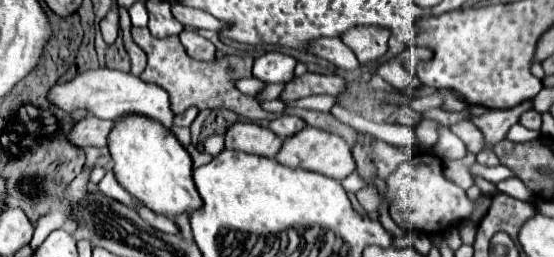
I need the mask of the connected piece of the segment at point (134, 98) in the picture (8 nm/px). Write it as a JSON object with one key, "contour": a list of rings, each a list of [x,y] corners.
{"contour":[[[100,67],[100,69],[86,71],[86,73],[78,75],[76,79],[72,79],[70,83],[54,85],[48,97],[54,105],[58,105],[64,111],[86,109],[100,119],[112,119],[112,121],[122,115],[128,115],[128,113],[142,113],[150,119],[164,123],[170,129],[170,127],[174,127],[174,117],[176,117],[172,111],[170,97],[162,87],[158,87],[154,83],[146,83],[132,73],[122,73],[116,69],[102,69]]]}

